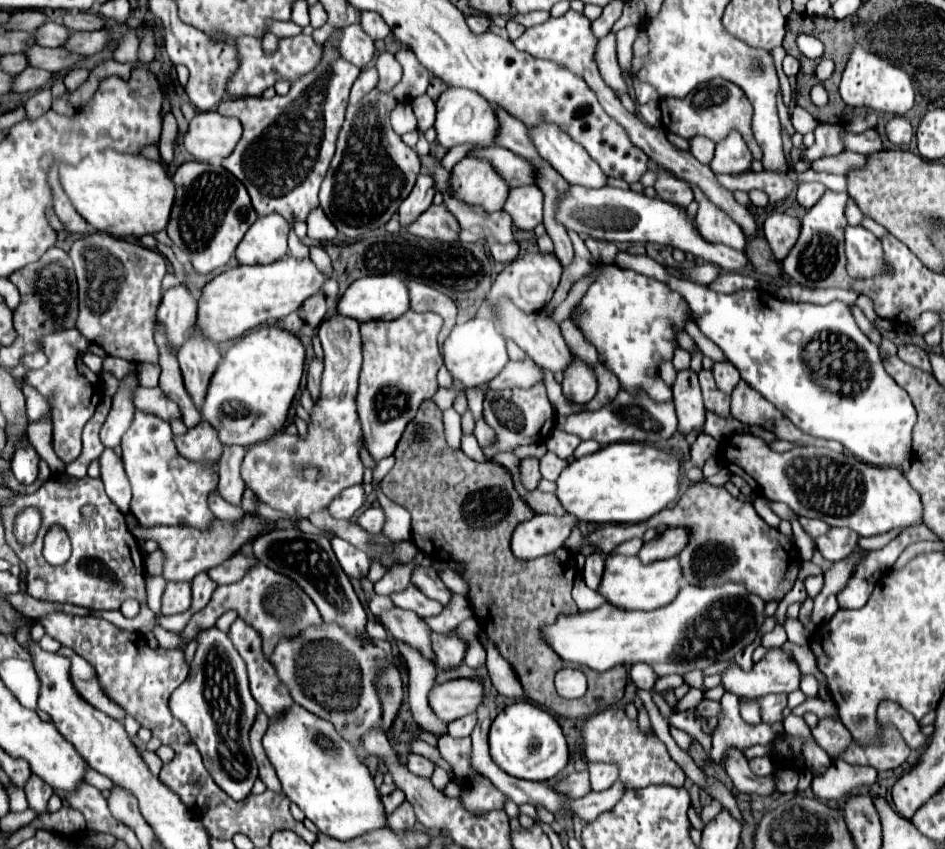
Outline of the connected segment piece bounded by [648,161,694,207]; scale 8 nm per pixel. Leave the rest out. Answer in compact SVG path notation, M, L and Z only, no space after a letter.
M650 161L648 169L652 169L652 171L658 173L658 181L656 181L654 189L656 189L656 193L658 193L660 199L664 199L668 203L674 203L674 205L680 205L680 207L686 207L686 205L690 205L694 201L694 193L692 193L690 185L686 181L670 177L654 161Z

